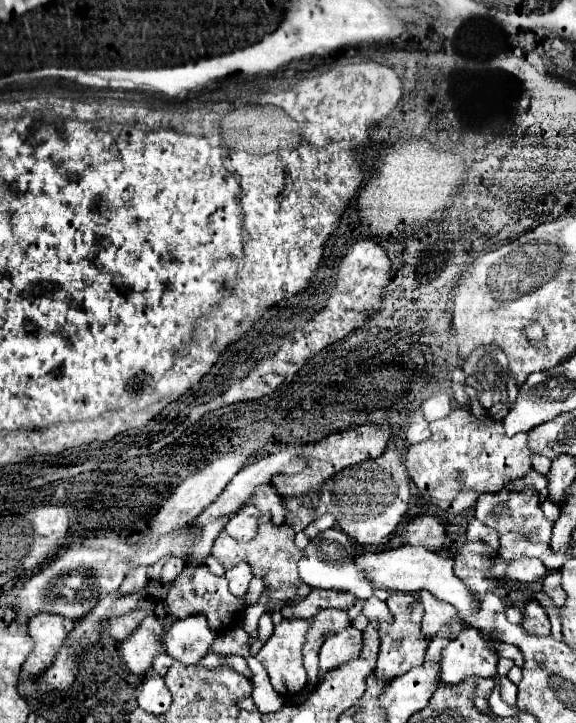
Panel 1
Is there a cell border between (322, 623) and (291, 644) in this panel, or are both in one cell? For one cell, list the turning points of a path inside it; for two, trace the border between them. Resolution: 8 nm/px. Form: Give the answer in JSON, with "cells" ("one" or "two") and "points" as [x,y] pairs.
{"cells":"two","points":[[305,692],[307,685],[307,673],[305,672],[302,659],[302,647],[306,640],[306,631],[309,629],[308,620]]}

